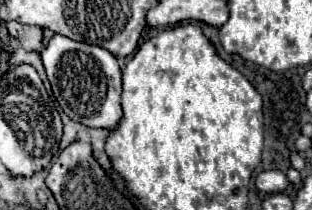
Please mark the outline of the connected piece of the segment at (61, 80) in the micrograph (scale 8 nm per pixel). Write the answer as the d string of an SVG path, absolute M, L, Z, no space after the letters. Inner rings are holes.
M56 34L48 46L40 52L52 92L60 108L74 120L88 128L114 130L122 118L120 92L122 92L122 72L118 58L100 46L90 46L84 42L74 42L66 36Z

